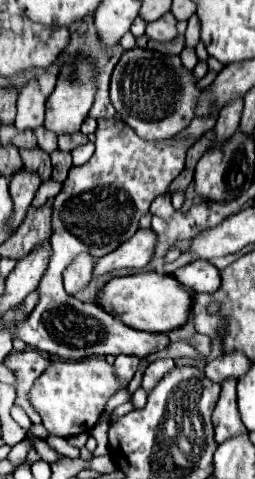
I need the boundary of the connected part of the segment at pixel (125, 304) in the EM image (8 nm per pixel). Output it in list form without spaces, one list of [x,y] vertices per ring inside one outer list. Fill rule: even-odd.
[[[142,272],[124,278],[110,280],[98,296],[98,304],[110,314],[118,316],[124,324],[144,332],[172,332],[186,324],[194,306],[194,292],[184,288],[174,276],[162,276],[158,272]]]

